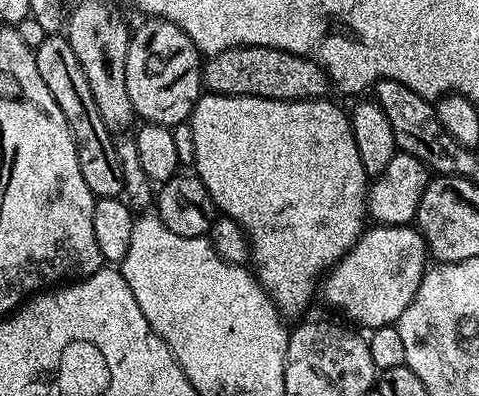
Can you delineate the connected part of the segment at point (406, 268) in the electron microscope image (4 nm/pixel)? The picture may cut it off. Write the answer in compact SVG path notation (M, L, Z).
M376 224L365 229L351 250L332 266L323 279L322 292L324 288L324 296L330 305L342 310L354 320L353 323L366 326L365 329L381 328L386 324L393 325L399 320L402 311L413 301L414 294L421 285L427 262L427 248L419 229L411 225Z

